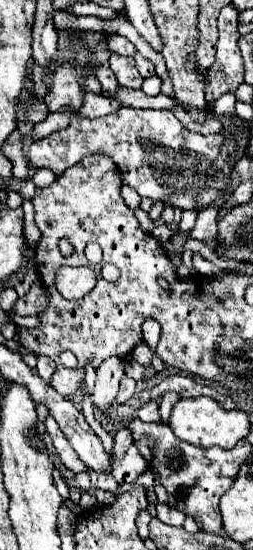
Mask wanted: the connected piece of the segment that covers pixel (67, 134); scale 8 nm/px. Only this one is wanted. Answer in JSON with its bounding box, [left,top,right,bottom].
[28,108,236,210]

